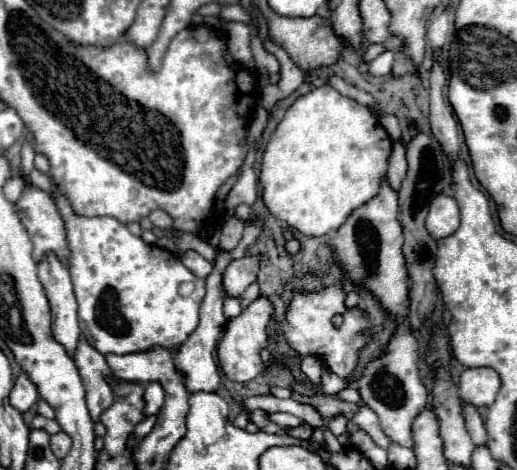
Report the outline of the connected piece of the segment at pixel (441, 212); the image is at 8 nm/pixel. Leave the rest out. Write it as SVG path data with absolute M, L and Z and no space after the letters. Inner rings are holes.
M437 194L433 198L429 216L427 216L427 230L435 240L451 236L459 228L459 208L453 196Z

